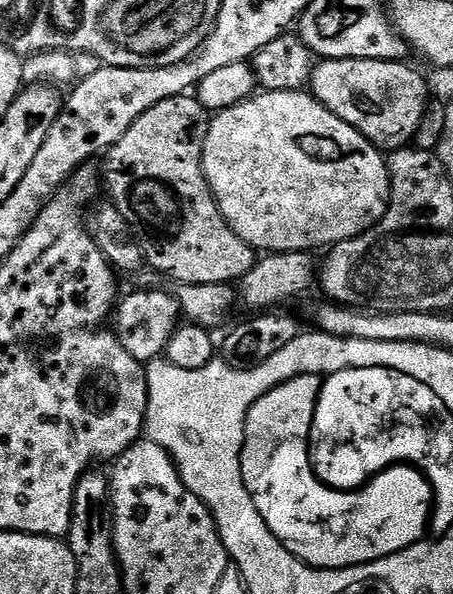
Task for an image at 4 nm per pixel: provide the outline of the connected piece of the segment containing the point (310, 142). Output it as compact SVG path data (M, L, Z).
M259 91L218 110L212 117L203 137L203 154L197 157L201 177L215 196L222 224L252 250L303 251L311 247L307 245L330 246L354 238L359 224L370 218L378 191L385 185L384 158L379 158L372 142L349 123L337 119L310 92Z

